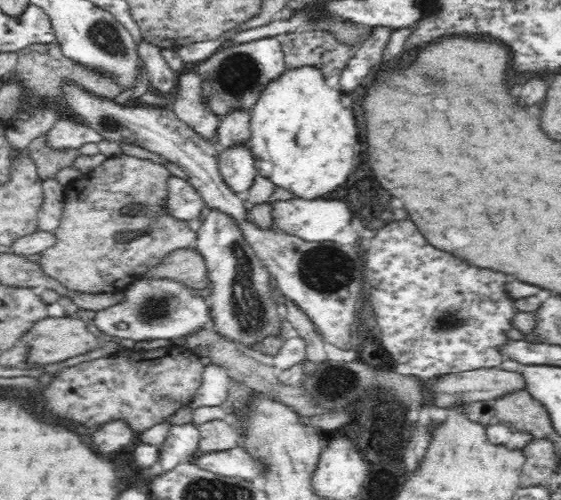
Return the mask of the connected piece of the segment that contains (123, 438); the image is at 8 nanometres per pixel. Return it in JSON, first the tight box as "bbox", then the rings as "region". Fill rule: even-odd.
{"bbox":[93,420,138,455],"region":[[[113,420],[103,424],[95,433],[93,433],[93,445],[109,455],[109,453],[119,453],[127,445],[137,441],[138,435],[123,420]]]}

